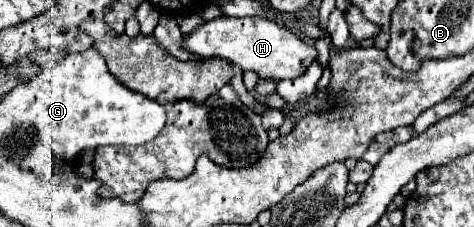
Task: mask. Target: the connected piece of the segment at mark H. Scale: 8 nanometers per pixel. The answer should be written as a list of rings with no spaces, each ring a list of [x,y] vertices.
[[[219,16],[203,22],[189,34],[183,34],[181,46],[201,58],[223,58],[231,64],[237,64],[241,70],[253,70],[259,78],[295,78],[301,76],[309,64],[317,58],[315,46],[307,46],[291,30],[279,26],[277,22],[261,16],[231,18]]]

